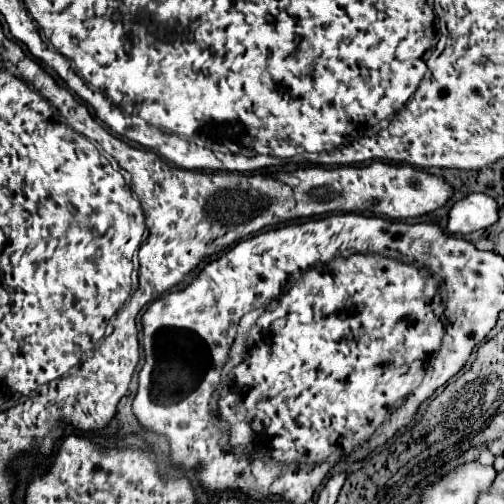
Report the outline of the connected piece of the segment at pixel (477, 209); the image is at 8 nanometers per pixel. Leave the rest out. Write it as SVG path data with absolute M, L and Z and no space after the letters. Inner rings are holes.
M472 193L462 201L454 203L448 219L448 231L468 235L480 229L488 229L498 219L500 215L496 199L484 193Z

